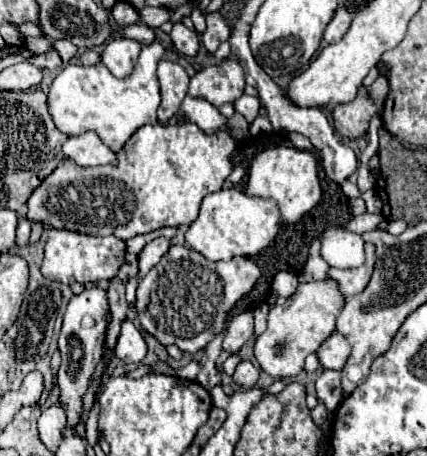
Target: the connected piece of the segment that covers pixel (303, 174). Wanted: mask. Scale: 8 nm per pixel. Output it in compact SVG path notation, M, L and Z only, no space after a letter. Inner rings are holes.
M263 150L259 152L247 170L247 196L271 198L281 212L281 224L295 224L303 214L315 208L321 200L321 186L317 178L317 162L307 150Z

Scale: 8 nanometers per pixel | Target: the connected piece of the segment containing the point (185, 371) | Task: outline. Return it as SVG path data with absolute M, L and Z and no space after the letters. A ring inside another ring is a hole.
M191 360L187 366L177 368L175 374L177 374L179 378L185 378L185 380L195 380L197 374L199 374L199 362L197 362L197 360Z

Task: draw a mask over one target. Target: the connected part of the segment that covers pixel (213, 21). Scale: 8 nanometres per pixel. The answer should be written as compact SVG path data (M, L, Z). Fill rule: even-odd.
M229 3L222 7L221 12L207 14L207 30L203 32L203 46L209 52L215 52L221 42L229 38L229 24L224 20L224 14L229 12Z

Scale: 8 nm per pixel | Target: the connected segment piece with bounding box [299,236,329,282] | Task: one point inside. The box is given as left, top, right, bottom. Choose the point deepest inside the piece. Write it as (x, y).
(316, 268)

